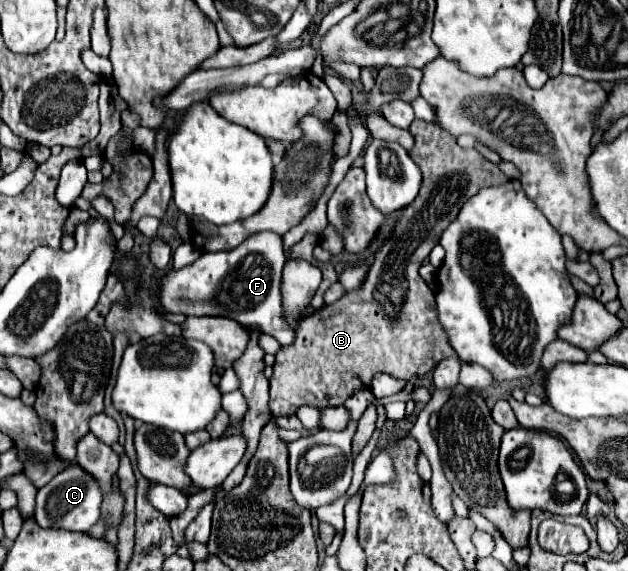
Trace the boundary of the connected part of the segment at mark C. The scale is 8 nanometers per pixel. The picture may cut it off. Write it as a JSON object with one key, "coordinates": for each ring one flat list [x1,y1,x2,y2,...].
{"coordinates":[[73,465,53,477,45,487,37,491,35,521,43,529,67,529,67,531,87,531,91,529,101,515,101,489,97,481,83,473,79,465]]}

